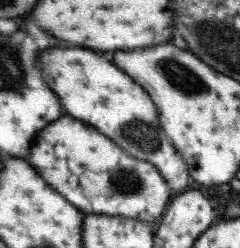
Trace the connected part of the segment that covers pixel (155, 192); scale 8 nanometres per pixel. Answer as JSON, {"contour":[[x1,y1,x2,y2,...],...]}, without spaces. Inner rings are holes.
{"contour":[[68,116,46,124,36,134,28,162,50,188,80,212,155,222,172,198,169,186,153,164,126,154,92,126]]}

